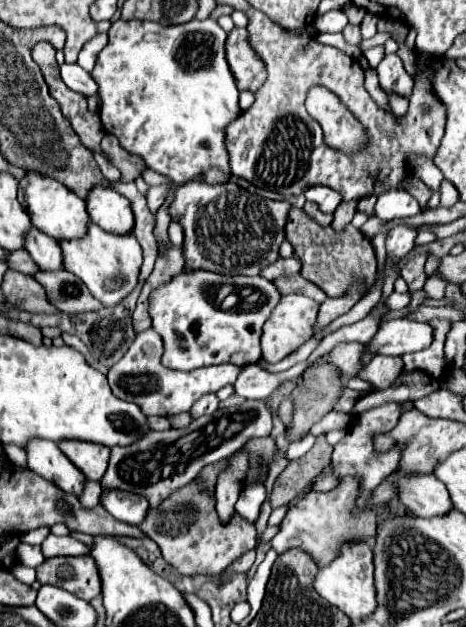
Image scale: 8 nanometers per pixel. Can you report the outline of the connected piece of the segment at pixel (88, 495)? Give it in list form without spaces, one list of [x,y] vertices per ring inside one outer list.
[[[86,482],[82,488],[82,496],[80,496],[84,508],[94,508],[100,504],[100,482]]]

